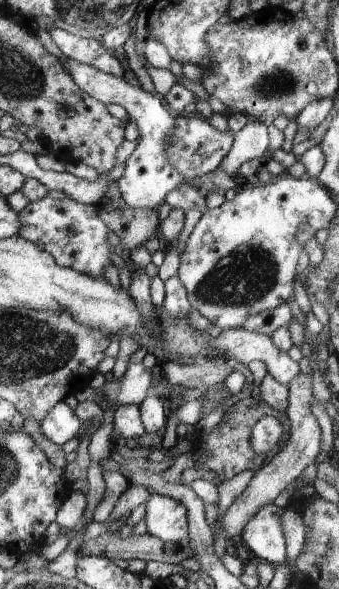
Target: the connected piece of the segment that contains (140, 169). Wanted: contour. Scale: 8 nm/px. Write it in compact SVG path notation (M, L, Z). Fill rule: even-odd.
M72 60L67 63L62 62L62 64L82 91L105 106L116 104L123 107L130 120L135 121L139 128L139 137L136 139L137 148L124 162L125 173L115 182L118 185L120 197L130 209L157 210L164 204L169 193L175 192L175 189L181 188L183 185L189 185L203 193L209 193L216 190L227 192L229 189L238 189L244 184L238 179L238 175L230 175L220 168L205 173L203 176L188 178L169 162L167 149L171 146L172 132L175 130L175 121L179 113L171 110L168 106L164 107L159 97L148 93L139 85L131 85L125 81L124 77L102 73L89 65Z

